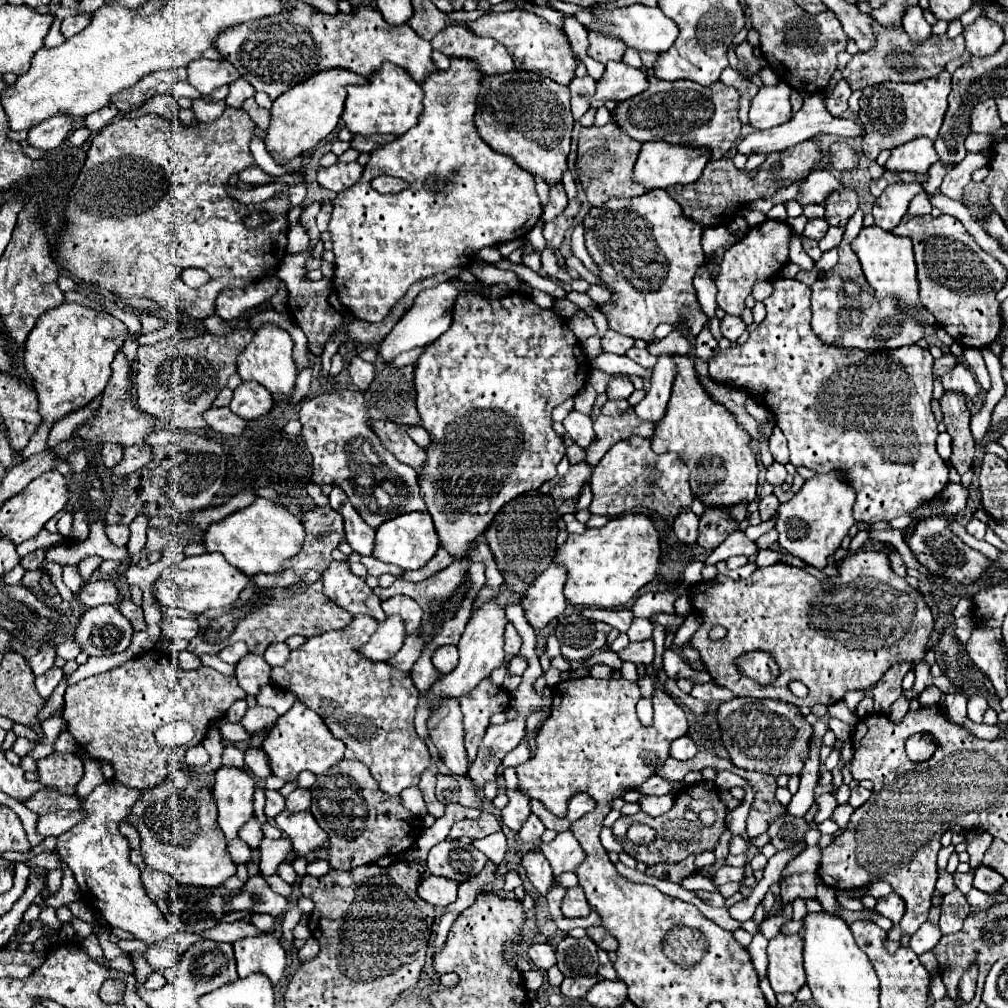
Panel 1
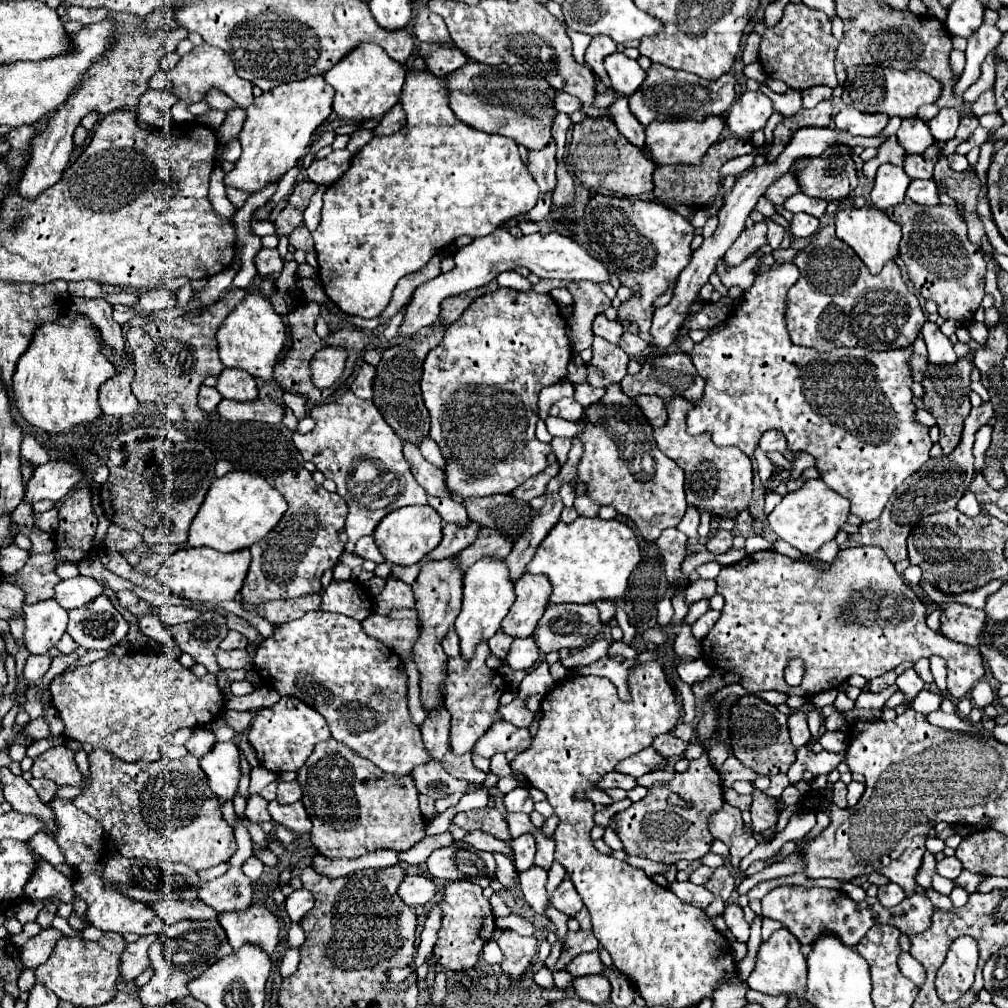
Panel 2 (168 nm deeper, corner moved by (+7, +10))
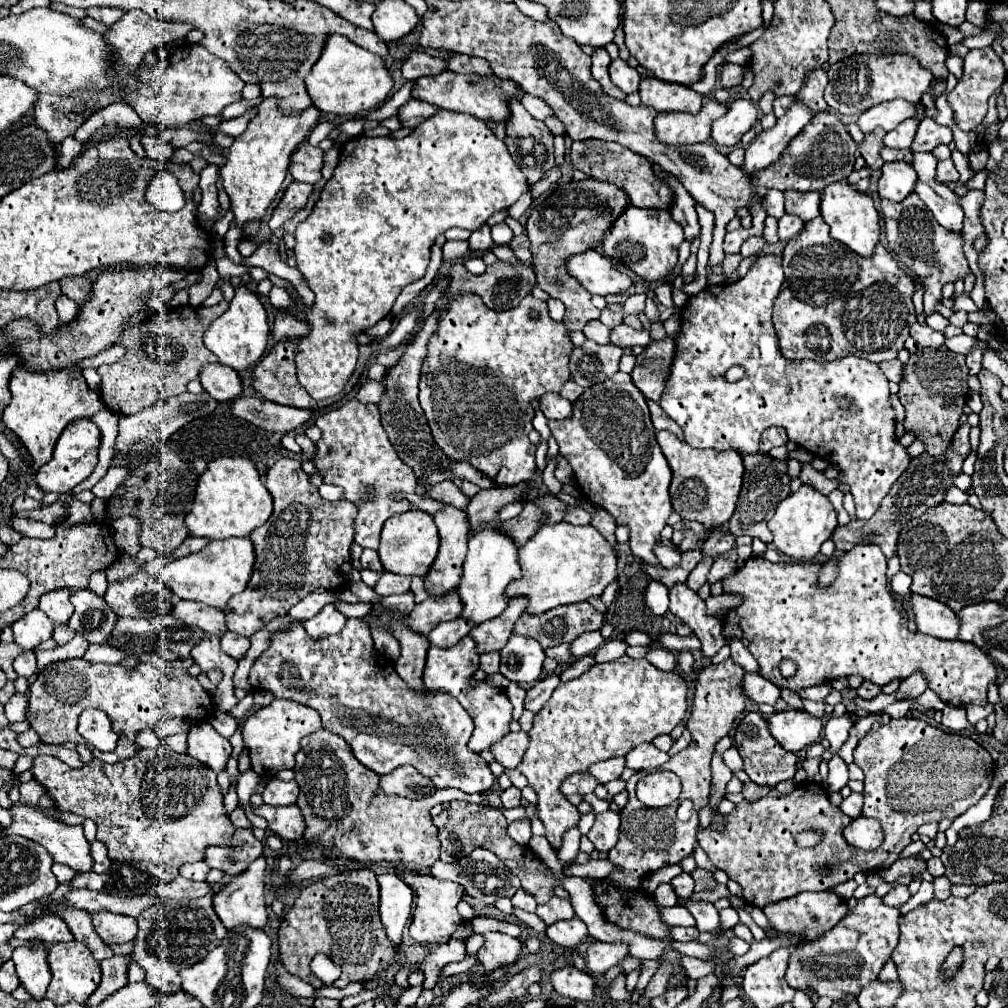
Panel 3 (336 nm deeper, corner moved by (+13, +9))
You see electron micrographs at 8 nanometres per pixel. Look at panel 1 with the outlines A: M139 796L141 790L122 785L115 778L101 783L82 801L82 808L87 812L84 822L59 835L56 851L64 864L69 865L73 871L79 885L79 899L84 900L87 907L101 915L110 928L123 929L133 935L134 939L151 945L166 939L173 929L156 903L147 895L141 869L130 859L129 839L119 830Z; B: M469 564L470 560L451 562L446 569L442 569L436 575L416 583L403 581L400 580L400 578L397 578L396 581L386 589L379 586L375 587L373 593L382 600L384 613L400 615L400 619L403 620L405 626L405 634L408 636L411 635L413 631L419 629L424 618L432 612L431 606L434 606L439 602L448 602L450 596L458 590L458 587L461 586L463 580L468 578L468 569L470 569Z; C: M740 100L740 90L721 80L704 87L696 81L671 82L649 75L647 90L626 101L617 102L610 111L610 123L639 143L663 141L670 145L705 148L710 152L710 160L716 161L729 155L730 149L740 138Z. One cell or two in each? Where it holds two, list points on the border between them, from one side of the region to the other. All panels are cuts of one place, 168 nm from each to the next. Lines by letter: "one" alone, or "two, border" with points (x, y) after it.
A: one
B: two, border (382, 601), (395, 594), (406, 594), (421, 608), (425, 616)
C: one

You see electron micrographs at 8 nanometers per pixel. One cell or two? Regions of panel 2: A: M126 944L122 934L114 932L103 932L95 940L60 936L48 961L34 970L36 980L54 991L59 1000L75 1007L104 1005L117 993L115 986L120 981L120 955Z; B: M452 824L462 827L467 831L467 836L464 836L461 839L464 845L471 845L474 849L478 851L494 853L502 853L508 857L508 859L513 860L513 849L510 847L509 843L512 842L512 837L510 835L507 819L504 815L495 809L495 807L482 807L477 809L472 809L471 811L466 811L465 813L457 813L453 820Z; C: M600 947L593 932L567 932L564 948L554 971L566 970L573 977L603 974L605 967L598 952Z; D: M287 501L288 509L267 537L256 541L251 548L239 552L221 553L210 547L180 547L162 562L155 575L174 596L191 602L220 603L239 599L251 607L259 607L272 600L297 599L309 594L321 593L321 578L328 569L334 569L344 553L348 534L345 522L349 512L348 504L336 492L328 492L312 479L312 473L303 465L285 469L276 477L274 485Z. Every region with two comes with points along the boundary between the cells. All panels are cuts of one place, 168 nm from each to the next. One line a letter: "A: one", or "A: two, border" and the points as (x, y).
A: one
B: two, border (467, 832), (474, 829), (483, 830), (508, 844)
C: two, border (597, 950), (581, 952), (565, 967), (566, 969)
D: two, border (250, 548), (249, 566), (241, 588), (238, 591), (238, 598)

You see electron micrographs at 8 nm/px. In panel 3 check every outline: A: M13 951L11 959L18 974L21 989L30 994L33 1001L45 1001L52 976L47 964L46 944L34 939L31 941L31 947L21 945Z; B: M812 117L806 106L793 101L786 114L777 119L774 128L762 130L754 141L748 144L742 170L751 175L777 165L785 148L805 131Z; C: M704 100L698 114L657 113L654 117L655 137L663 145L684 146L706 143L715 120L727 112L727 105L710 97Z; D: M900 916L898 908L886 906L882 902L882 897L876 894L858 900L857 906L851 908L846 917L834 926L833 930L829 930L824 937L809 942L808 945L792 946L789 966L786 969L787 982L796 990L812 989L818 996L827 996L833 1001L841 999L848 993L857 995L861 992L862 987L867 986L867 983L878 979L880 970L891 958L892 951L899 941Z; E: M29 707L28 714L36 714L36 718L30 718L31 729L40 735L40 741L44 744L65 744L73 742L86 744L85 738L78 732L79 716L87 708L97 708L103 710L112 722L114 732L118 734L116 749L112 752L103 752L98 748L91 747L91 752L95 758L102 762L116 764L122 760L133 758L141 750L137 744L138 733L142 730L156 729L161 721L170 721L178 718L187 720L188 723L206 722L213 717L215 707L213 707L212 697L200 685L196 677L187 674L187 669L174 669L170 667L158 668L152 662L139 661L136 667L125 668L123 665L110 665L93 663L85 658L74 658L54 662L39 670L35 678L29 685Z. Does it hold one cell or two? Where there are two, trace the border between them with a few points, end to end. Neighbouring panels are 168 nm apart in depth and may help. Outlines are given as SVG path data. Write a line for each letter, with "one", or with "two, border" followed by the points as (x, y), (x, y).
A: one
B: one
C: one
D: one
E: one

